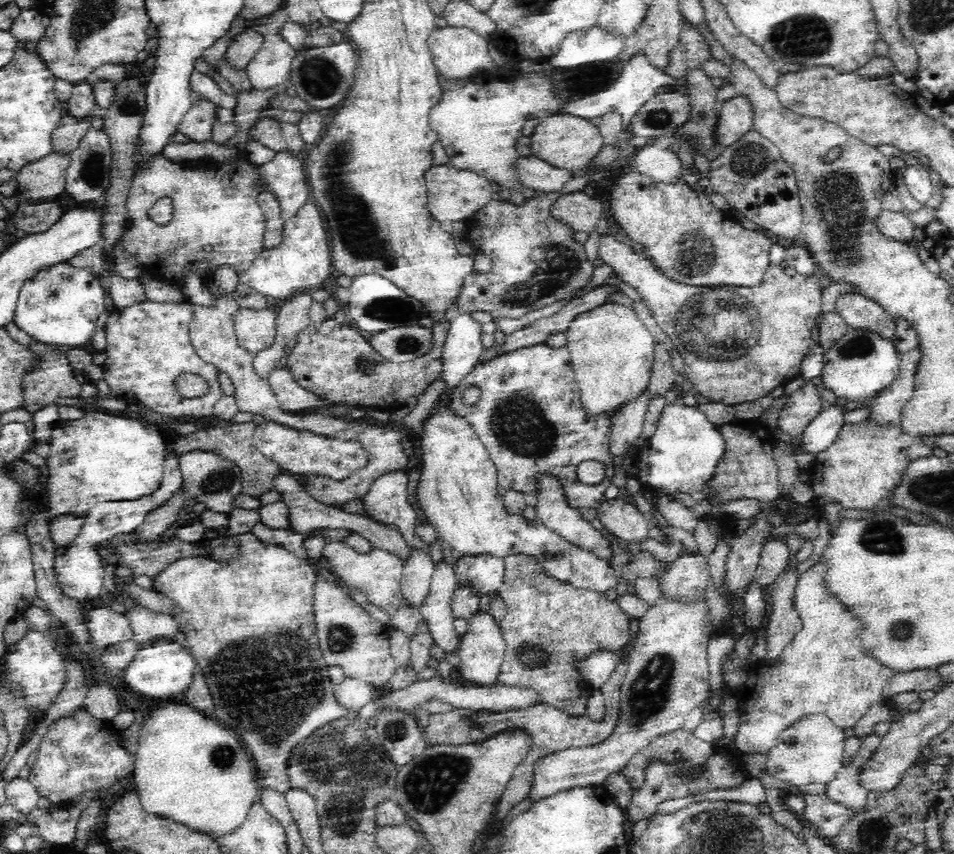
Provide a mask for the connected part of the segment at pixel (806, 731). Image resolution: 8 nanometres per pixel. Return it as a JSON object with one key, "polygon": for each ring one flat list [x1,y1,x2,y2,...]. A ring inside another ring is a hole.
{"polygon":[[822,712,804,713,778,736,778,742,767,754,763,770,796,786,805,784,827,784,834,780,836,773,843,766,844,728]]}

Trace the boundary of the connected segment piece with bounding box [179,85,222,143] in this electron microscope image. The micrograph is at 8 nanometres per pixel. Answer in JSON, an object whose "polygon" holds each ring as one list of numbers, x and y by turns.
{"polygon":[[191,85,190,99,190,110,183,115,179,132,192,139,194,143,211,140,222,106,216,100,200,96]]}

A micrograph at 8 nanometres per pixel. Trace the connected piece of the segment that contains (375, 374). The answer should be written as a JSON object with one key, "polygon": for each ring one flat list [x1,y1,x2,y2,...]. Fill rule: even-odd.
{"polygon":[[444,311,443,317,435,322,432,328,435,346,430,353,408,362,391,363,374,350,371,341,362,336,358,327,351,323,340,324,335,319,324,319,308,325,293,336,296,344,284,369,298,386,320,399,367,409,381,408,391,413,411,396,423,394,438,378,444,339,450,332,452,320,447,311]]}

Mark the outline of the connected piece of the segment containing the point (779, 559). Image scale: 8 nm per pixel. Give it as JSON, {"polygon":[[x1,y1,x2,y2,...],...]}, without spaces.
{"polygon":[[770,538,760,550,757,570,753,582,766,590,785,568,789,558,789,548,782,538]]}

